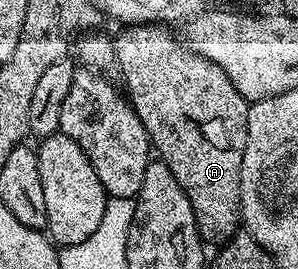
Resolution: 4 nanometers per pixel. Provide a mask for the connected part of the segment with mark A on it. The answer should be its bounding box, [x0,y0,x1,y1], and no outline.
[114,21,248,245]

